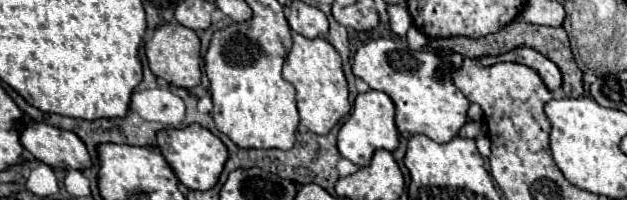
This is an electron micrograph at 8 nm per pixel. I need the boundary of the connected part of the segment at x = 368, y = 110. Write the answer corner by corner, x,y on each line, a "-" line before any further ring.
382,91
360,93
354,101
354,109
352,109
348,121
340,127
340,133
338,133
340,155
350,159
356,167
366,167
372,161
372,155
376,149
394,151
400,143
394,113
396,113
394,103
386,93
382,93

